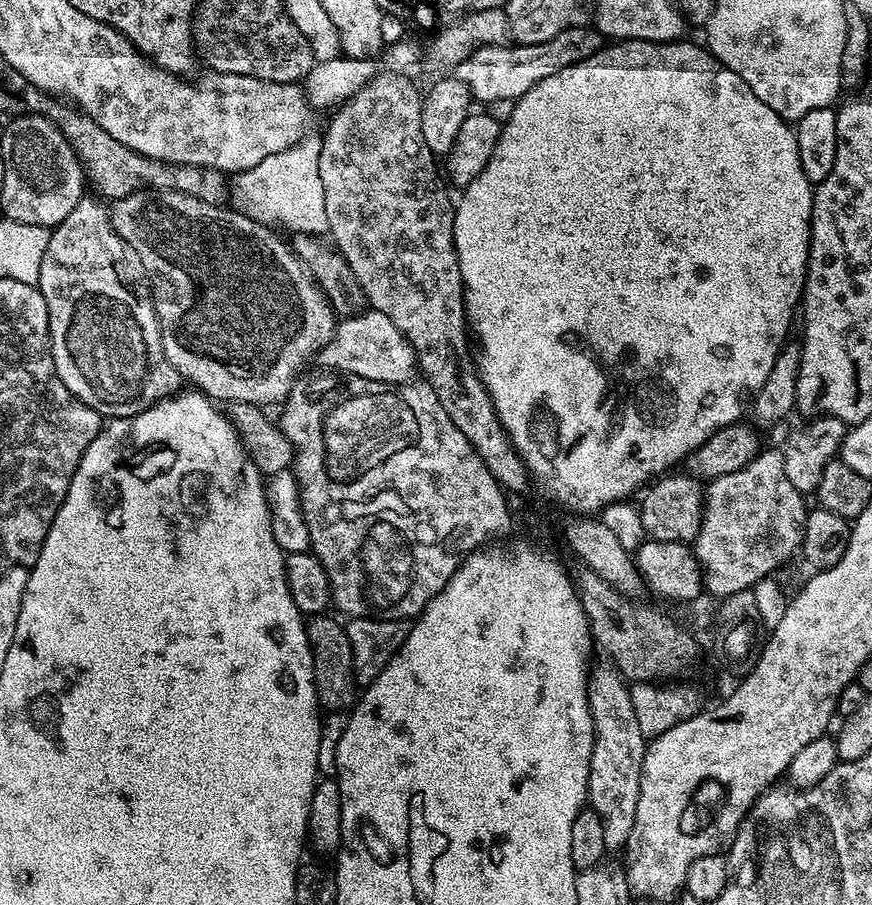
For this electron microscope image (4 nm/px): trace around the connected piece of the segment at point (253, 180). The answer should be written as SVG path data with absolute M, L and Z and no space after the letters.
M307 135L282 152L270 154L250 170L237 173L230 190L235 207L260 224L284 224L294 234L300 232L327 235L329 219L326 215L325 190L318 165L322 138L312 135Z

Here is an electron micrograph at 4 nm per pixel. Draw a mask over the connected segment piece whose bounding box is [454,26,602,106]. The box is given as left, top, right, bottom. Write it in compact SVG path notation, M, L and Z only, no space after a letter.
M595 27L571 28L562 30L562 34L554 34L550 42L541 44L491 44L485 48L475 48L458 67L454 76L467 86L473 101L484 106L496 104L499 100L515 102L526 90L530 90L542 78L550 78L550 74L558 74L558 70L566 70L566 66L574 66L574 62L582 62L590 58L602 47L602 37Z

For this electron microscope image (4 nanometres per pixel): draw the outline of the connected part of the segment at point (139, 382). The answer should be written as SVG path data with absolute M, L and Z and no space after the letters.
M84 195L78 202L78 206L74 206L74 210L70 210L70 214L66 214L64 221L49 231L46 254L42 254L42 270L40 271L38 287L42 298L46 298L48 333L52 339L54 366L58 370L58 378L62 378L66 390L70 390L70 394L74 394L83 404L100 413L101 417L133 416L142 410L146 410L152 404L156 404L159 400L167 400L177 395L182 388L182 377L177 368L168 361L164 353L162 334L156 317L156 306L153 304L150 295L150 280L145 273L142 262L138 258L138 254L134 254L134 250L130 250L128 243L114 230L109 209L99 199L96 200L91 200L91 195Z

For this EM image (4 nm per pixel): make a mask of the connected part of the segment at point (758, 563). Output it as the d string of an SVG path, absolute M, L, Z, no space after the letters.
M762 450L756 455L745 468L742 470L734 470L734 474L726 474L719 476L717 480L709 480L706 484L706 491L704 493L704 517L700 523L700 529L694 541L694 555L696 563L704 578L704 587L710 593L713 592L716 598L723 598L730 594L738 594L739 592L746 592L756 587L757 582L773 575L772 571L775 568L780 568L792 555L801 551L801 544L803 542L804 524L807 522L810 511L809 505L804 505L806 500L805 493L794 490L794 485L791 484L790 478L786 478L786 466L784 465L783 451L776 450L776 452L768 452Z

